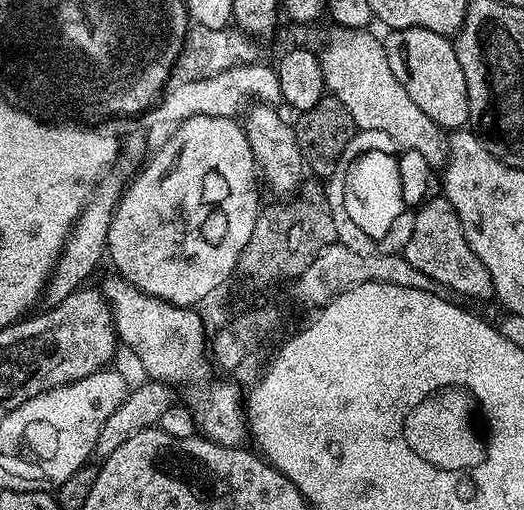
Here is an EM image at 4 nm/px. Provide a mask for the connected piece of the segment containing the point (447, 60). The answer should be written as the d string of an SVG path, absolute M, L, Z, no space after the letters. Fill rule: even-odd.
M397 28L386 33L383 49L389 58L393 78L405 86L405 94L417 102L421 110L444 130L459 130L470 121L469 94L461 62L457 62L454 43L433 30Z

